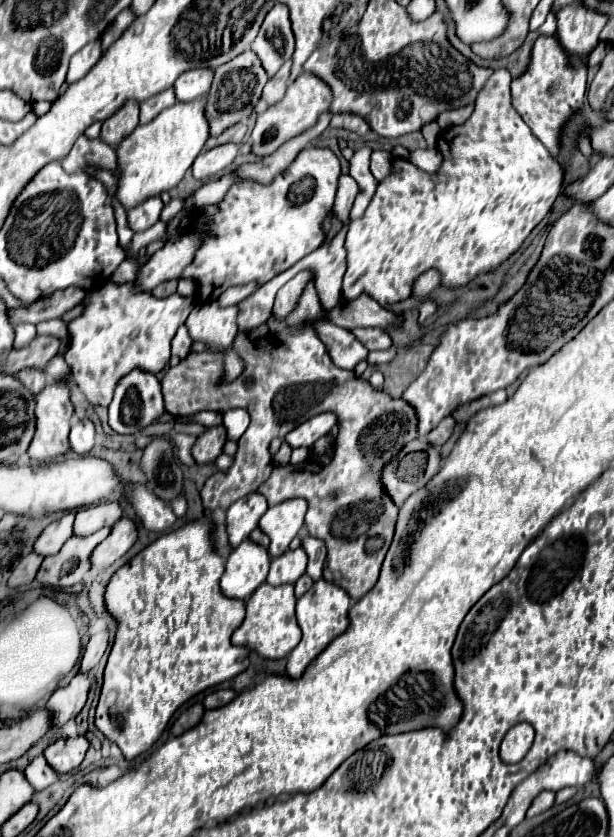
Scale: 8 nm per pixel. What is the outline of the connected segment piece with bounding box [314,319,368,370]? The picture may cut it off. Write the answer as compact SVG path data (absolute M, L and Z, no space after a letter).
M326 319L317 320L314 323L314 328L326 350L328 356L332 358L332 362L338 368L344 370L354 370L358 362L366 360L368 350L362 346L362 342L358 342L354 338L354 334L346 328L340 328L336 324L328 324Z

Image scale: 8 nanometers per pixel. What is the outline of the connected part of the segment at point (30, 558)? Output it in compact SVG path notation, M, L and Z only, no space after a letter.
M28 554L26 558L22 558L22 562L14 568L12 576L10 576L10 586L12 588L18 588L18 586L28 586L34 582L36 574L38 574L38 568L42 564L44 556L40 554Z

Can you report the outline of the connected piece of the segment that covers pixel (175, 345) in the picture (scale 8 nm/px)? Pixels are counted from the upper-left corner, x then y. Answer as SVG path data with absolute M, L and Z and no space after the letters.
M182 324L172 340L172 354L176 354L180 360L184 360L190 354L190 346L192 346L192 338L190 338L186 326Z

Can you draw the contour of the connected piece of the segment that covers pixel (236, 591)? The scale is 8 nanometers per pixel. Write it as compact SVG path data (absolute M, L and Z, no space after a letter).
M246 540L234 548L226 562L226 572L220 580L222 594L234 600L248 600L254 590L266 582L270 570L268 550Z

